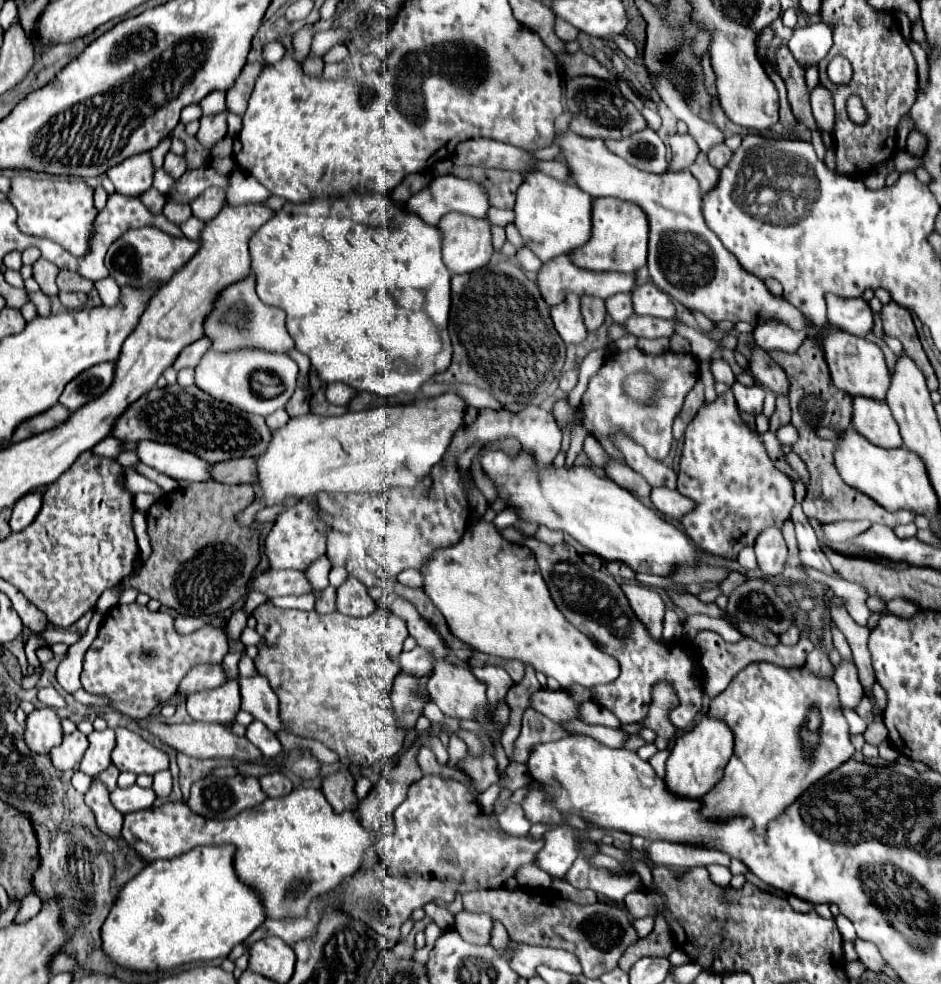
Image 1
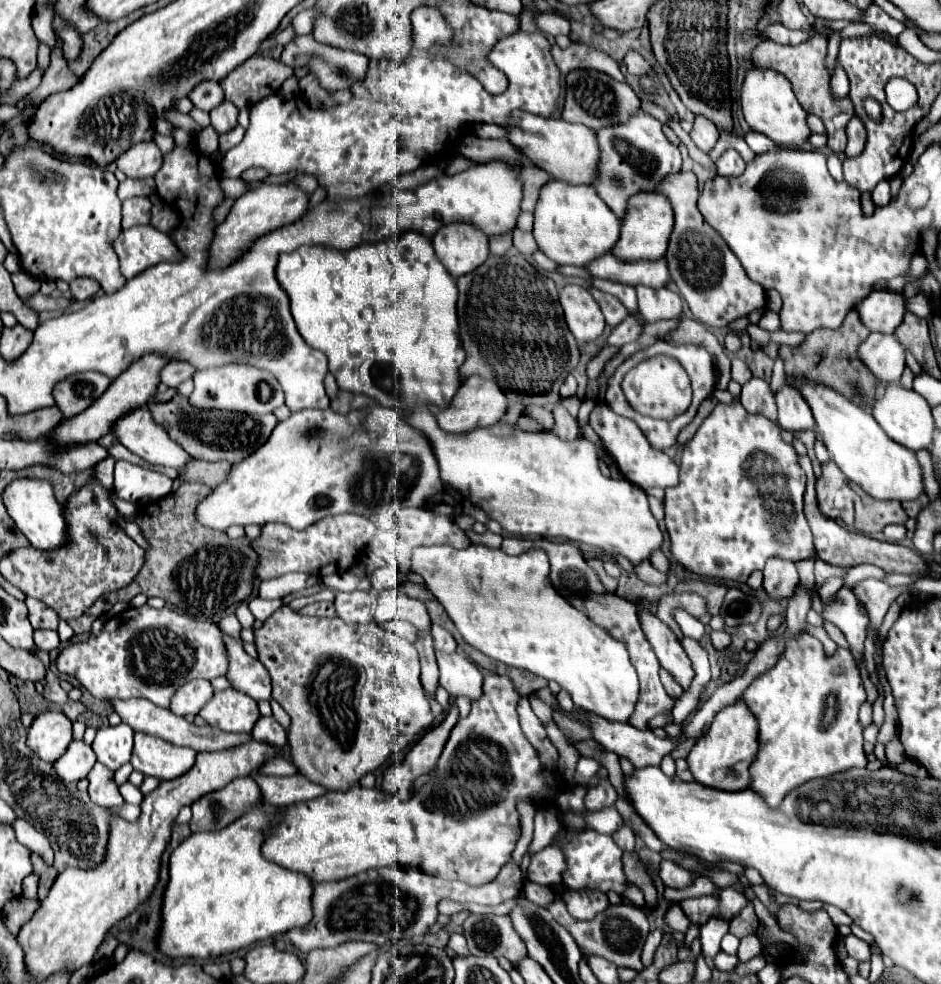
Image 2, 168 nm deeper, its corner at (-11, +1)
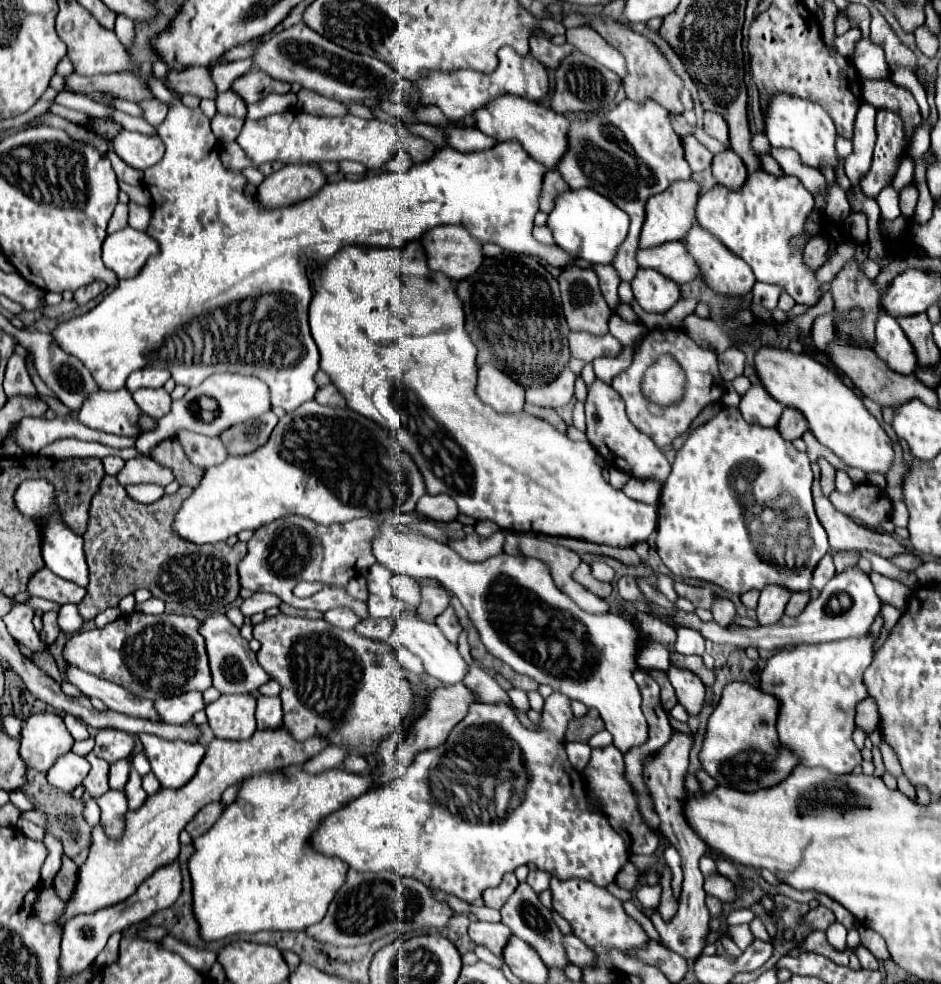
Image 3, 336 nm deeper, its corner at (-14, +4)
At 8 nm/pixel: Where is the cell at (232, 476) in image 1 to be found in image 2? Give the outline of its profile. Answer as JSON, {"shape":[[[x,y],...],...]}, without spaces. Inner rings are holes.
{"shape":[[[193,459],[191,465],[187,469],[183,469],[183,473],[179,473],[181,479],[185,481],[197,481],[197,483],[205,483],[209,487],[215,489],[215,485],[221,485],[229,471],[231,471],[231,463],[229,461],[201,461],[201,459]]]}

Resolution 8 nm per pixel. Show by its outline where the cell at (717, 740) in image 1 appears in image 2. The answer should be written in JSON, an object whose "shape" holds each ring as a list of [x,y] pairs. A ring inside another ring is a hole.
{"shape":[[[735,701],[735,705],[721,709],[715,715],[711,727],[695,741],[695,745],[687,757],[687,765],[689,765],[689,771],[693,773],[695,781],[699,781],[707,787],[721,789],[721,791],[741,791],[741,789],[747,789],[747,785],[751,781],[747,769],[755,757],[755,749],[757,749],[755,717],[751,717],[751,711],[745,705],[741,705],[741,701]],[[715,769],[725,769],[727,779],[725,781],[713,779]]]}

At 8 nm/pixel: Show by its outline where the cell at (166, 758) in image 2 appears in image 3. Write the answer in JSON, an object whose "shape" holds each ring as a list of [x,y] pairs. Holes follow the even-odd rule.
{"shape":[[[142,734],[140,740],[144,744],[146,756],[150,758],[152,772],[160,780],[162,788],[170,790],[178,790],[190,782],[206,754],[202,744],[170,742],[152,734]]]}

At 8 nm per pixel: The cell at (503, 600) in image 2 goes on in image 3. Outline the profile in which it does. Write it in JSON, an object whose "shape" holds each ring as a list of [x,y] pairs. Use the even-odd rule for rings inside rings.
{"shape":[[[382,522],[382,524],[378,526],[378,532],[376,532],[376,536],[370,540],[370,546],[372,546],[372,554],[374,554],[376,562],[382,564],[384,568],[392,570],[394,574],[408,574],[408,576],[412,576],[412,578],[426,578],[426,576],[428,576],[428,578],[440,580],[440,582],[462,602],[462,606],[466,608],[470,620],[472,620],[474,626],[478,628],[480,638],[482,638],[482,644],[488,648],[488,652],[494,654],[496,658],[500,658],[502,662],[506,662],[514,672],[524,674],[524,676],[530,676],[530,678],[536,680],[538,684],[548,684],[554,692],[560,692],[560,694],[568,696],[570,700],[580,700],[580,702],[584,702],[588,708],[596,708],[596,710],[600,712],[604,724],[606,724],[606,730],[608,730],[608,732],[612,734],[612,738],[614,738],[612,744],[614,744],[620,752],[628,752],[630,748],[642,746],[642,744],[648,740],[648,724],[646,724],[646,718],[644,718],[644,714],[642,714],[642,710],[640,710],[640,700],[642,700],[642,696],[640,696],[640,690],[638,690],[638,686],[636,686],[636,682],[634,682],[634,678],[632,678],[632,672],[634,672],[634,668],[636,668],[636,636],[638,636],[638,634],[636,634],[636,628],[634,628],[628,620],[622,620],[614,610],[610,610],[610,612],[606,612],[606,614],[588,614],[588,612],[580,610],[570,598],[566,598],[566,596],[554,586],[554,582],[552,582],[552,578],[550,578],[550,572],[546,570],[544,562],[538,562],[536,558],[498,554],[498,556],[492,556],[492,558],[488,558],[488,560],[484,560],[484,562],[468,562],[468,560],[460,558],[448,544],[442,544],[442,542],[432,540],[432,538],[426,538],[424,534],[420,534],[418,530],[414,530],[414,528],[410,528],[410,526],[404,526],[404,530],[400,532],[400,524],[390,524],[390,522]]]}

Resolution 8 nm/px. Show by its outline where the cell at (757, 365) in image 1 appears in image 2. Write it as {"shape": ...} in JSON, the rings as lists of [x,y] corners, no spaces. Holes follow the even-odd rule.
{"shape":[[[785,383],[775,397],[779,407],[779,419],[777,419],[779,427],[787,431],[803,431],[815,427],[811,407],[807,405],[799,389],[795,389],[791,383]]]}

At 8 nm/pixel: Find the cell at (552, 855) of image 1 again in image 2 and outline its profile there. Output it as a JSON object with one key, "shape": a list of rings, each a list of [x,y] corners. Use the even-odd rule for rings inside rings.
{"shape":[[[547,845],[539,853],[531,857],[529,865],[529,881],[539,885],[555,885],[561,883],[561,875],[567,869],[567,859],[561,849],[555,845]]]}

